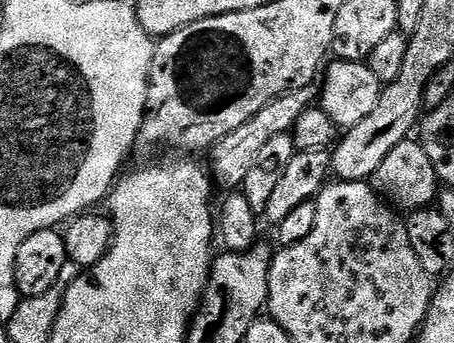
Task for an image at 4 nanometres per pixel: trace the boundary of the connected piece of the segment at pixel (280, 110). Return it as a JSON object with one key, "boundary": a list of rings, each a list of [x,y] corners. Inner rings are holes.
{"boundary":[[[304,86],[301,90],[291,90],[287,94],[280,94],[267,108],[255,112],[247,124],[235,128],[223,140],[219,140],[211,147],[213,154],[213,166],[211,165],[211,177],[218,187],[222,186],[222,191],[233,192],[238,188],[244,187],[249,169],[255,164],[255,160],[260,155],[264,146],[266,146],[274,136],[288,134],[293,129],[295,120],[303,114],[309,107],[318,101],[319,94],[313,86]]]}

